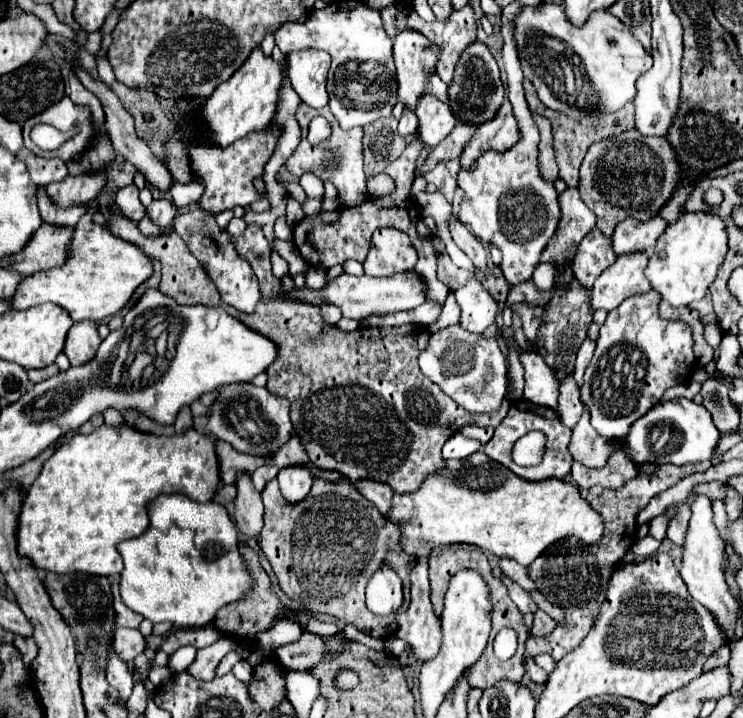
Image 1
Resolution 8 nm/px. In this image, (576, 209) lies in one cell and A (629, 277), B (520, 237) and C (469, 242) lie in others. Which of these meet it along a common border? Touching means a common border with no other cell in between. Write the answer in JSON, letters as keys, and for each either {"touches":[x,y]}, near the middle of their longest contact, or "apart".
{"A":"apart","B":{"touches":[556,228]},"C":"apart"}

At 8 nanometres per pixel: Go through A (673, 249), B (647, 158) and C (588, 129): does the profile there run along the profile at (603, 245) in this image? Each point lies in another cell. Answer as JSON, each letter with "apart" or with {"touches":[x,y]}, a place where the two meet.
{"A":"apart","B":{"touches":[602,232]},"C":"apart"}

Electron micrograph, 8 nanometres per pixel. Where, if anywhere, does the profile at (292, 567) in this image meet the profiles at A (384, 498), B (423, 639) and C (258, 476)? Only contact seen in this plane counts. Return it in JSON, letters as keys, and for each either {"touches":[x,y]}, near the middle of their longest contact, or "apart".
{"A":{"touches":[366,498]},"B":{"touches":[409,586]},"C":{"touches":[267,483]}}

